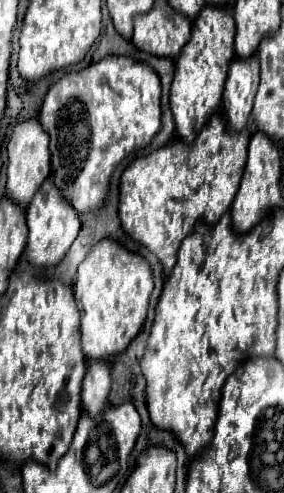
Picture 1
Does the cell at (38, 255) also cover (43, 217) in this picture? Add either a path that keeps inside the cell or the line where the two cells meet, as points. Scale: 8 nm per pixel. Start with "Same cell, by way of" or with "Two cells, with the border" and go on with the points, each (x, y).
Same cell, by way of (40, 246)

